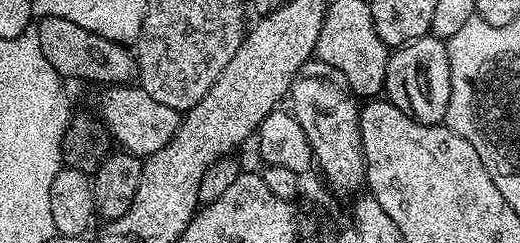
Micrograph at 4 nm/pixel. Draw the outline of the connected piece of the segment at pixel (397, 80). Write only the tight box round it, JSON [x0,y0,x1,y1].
[384,36,451,126]

